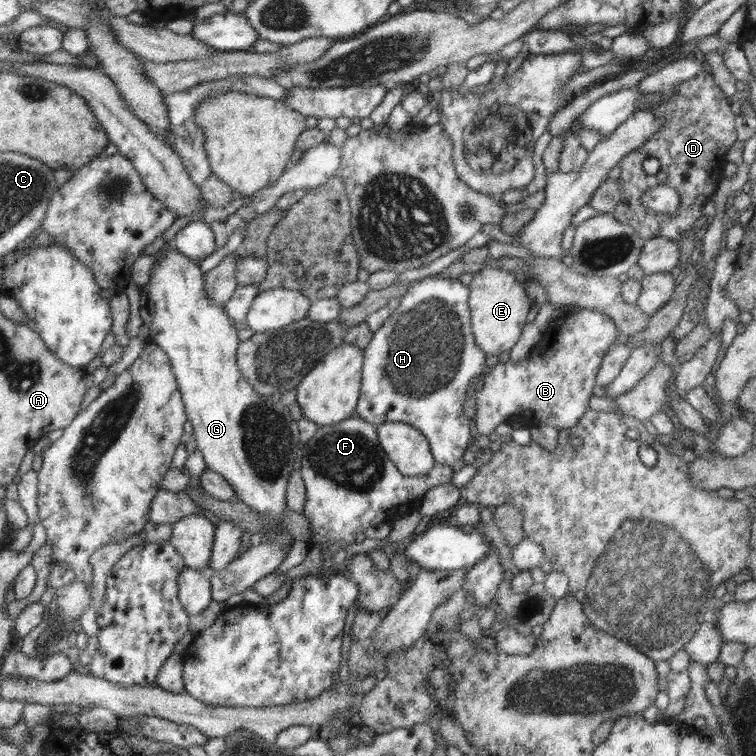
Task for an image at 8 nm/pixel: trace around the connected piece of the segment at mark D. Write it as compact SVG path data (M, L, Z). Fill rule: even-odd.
M705 69L694 78L678 83L671 88L670 99L652 103L650 112L663 120L661 129L649 136L640 148L626 155L620 162L622 168L623 195L613 215L622 224L631 226L642 238L664 237L680 243L683 235L693 228L696 220L703 215L703 206L716 192L723 179L728 149L736 142L735 116L731 110L731 99L727 98L716 84L714 77ZM646 158L656 158L660 168L656 175L648 175L642 169ZM668 185L680 195L680 206L674 214L648 212L640 197L648 188Z

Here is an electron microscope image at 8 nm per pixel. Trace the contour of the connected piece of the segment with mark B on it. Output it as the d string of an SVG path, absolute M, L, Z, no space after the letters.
M576 308L553 318L528 358L499 362L483 374L480 385L471 393L476 401L476 430L483 437L488 436L513 414L532 416L534 422L558 430L576 426L589 409L598 369L618 335L615 322L600 311Z

